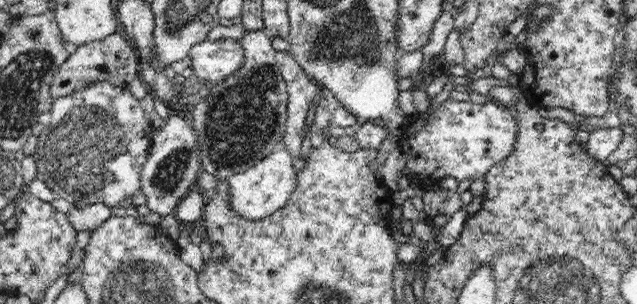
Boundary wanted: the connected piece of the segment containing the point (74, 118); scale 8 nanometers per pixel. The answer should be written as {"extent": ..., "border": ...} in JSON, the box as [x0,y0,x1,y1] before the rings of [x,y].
{"extent":[33,80,154,208],"border":[[[105,80],[91,81],[54,99],[49,111],[50,123],[55,124],[55,128],[49,130],[51,142],[38,142],[37,154],[33,156],[36,159],[37,178],[47,184],[57,198],[72,202],[73,206],[78,201],[82,206],[105,203],[111,208],[140,192],[139,172],[147,160],[154,127],[143,115],[139,99],[128,88],[109,84]]]}

